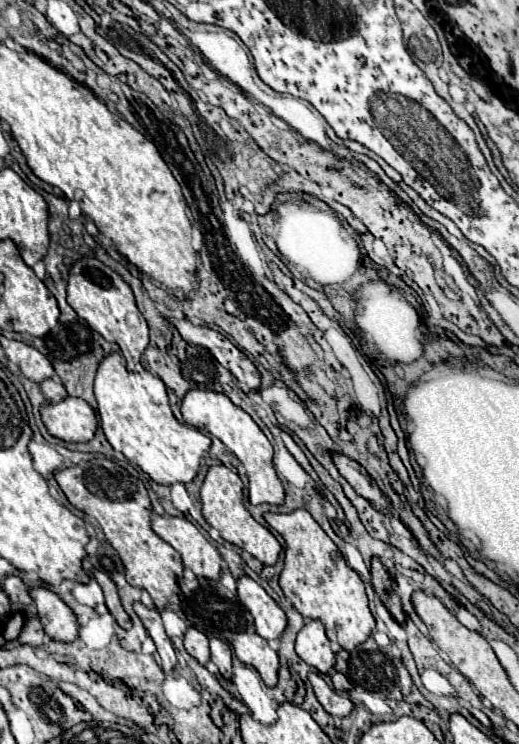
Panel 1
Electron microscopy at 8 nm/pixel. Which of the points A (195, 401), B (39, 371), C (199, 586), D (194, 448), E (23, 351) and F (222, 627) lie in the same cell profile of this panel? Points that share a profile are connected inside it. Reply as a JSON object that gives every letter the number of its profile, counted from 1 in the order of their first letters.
{"A":1,"B":2,"C":3,"D":4,"E":2,"F":3}

